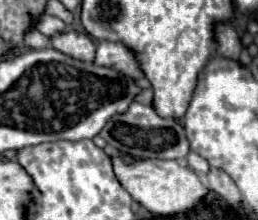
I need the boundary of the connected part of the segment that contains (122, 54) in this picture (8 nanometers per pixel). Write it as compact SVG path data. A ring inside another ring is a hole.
M99 42L93 64L115 68L119 74L123 74L123 76L127 76L135 82L145 78L137 60L135 60L135 56L121 42Z

